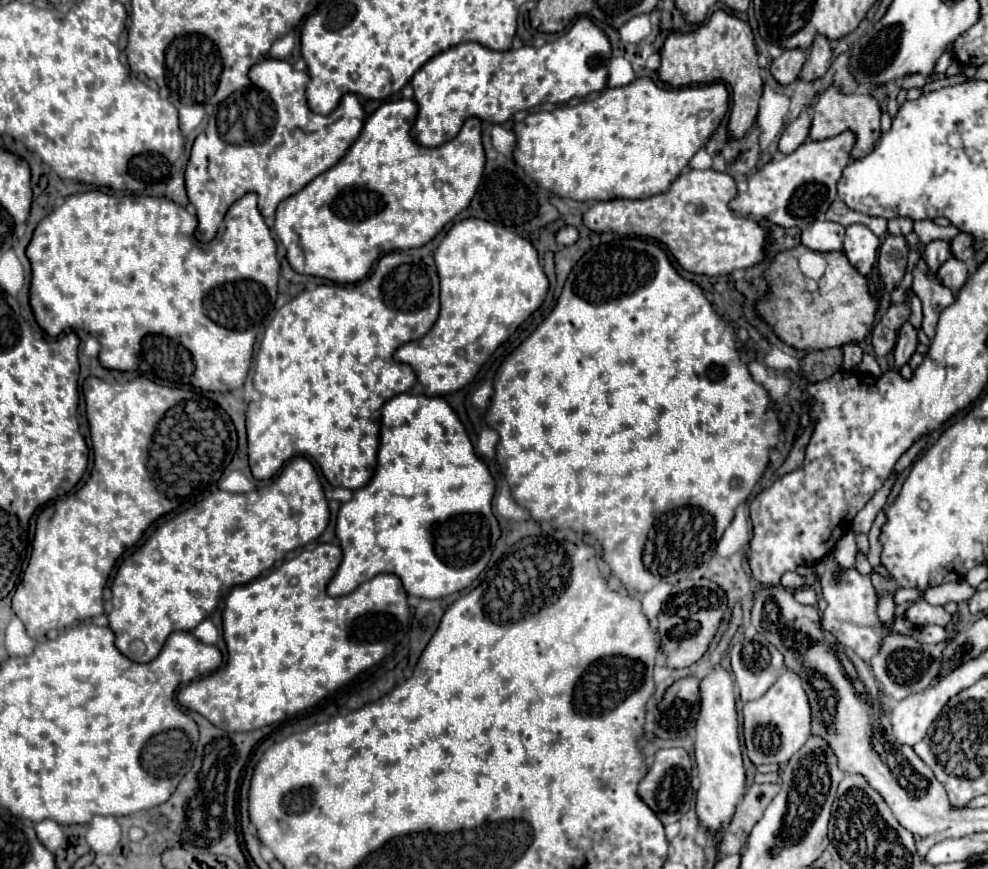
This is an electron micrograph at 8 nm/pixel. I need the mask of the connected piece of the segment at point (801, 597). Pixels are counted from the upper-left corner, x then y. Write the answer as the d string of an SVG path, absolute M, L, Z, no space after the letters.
M800 588L794 592L794 598L800 602L800 604L806 604L806 606L818 606L818 600L816 600L816 592L812 588Z

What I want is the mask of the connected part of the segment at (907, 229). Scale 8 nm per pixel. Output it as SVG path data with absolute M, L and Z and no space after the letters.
M894 218L894 220L888 220L888 232L890 234L910 234L912 232L912 220L908 218Z

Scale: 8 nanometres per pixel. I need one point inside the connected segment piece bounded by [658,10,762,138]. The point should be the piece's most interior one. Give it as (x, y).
(723, 48)

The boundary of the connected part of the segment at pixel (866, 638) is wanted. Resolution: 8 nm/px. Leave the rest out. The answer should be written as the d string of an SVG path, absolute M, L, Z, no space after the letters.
M828 554L824 560L820 560L814 570L820 576L820 584L822 584L822 594L828 602L828 608L822 614L822 626L824 630L832 632L846 648L854 650L864 662L870 662L882 646L882 638L888 632L896 632L896 634L914 634L916 626L904 618L904 616L894 616L890 626L884 626L882 620L878 618L878 596L876 590L872 586L872 578L869 575L862 575L858 570L840 570L832 558L832 554Z

